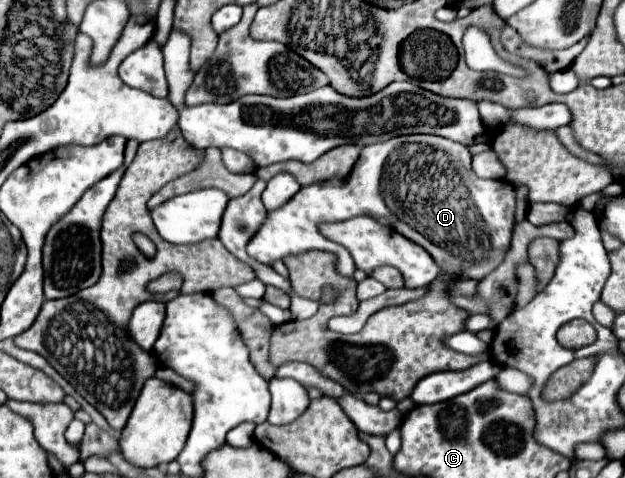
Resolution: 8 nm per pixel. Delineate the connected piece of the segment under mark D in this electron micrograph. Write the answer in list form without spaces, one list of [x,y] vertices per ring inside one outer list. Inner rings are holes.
[[[406,135],[384,143],[374,143],[362,149],[346,179],[330,179],[300,189],[284,207],[268,213],[260,231],[248,243],[248,255],[264,265],[272,265],[290,255],[300,255],[316,249],[316,225],[320,221],[346,221],[352,217],[372,217],[380,225],[388,225],[400,235],[424,247],[442,273],[462,279],[482,281],[504,261],[510,249],[512,229],[516,225],[516,191],[508,181],[480,179],[470,167],[470,151],[466,145],[436,137],[436,135]]]

